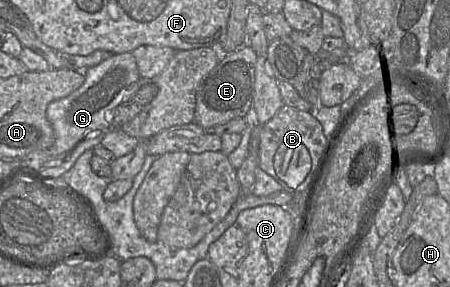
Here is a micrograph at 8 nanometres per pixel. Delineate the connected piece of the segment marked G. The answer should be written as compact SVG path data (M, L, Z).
M132 52L112 54L98 65L85 70L84 83L70 95L52 101L46 110L46 116L51 123L55 142L50 148L51 161L43 167L58 166L60 158L76 161L87 148L100 144L112 127L112 112L125 99L132 96L142 84L137 63Z

